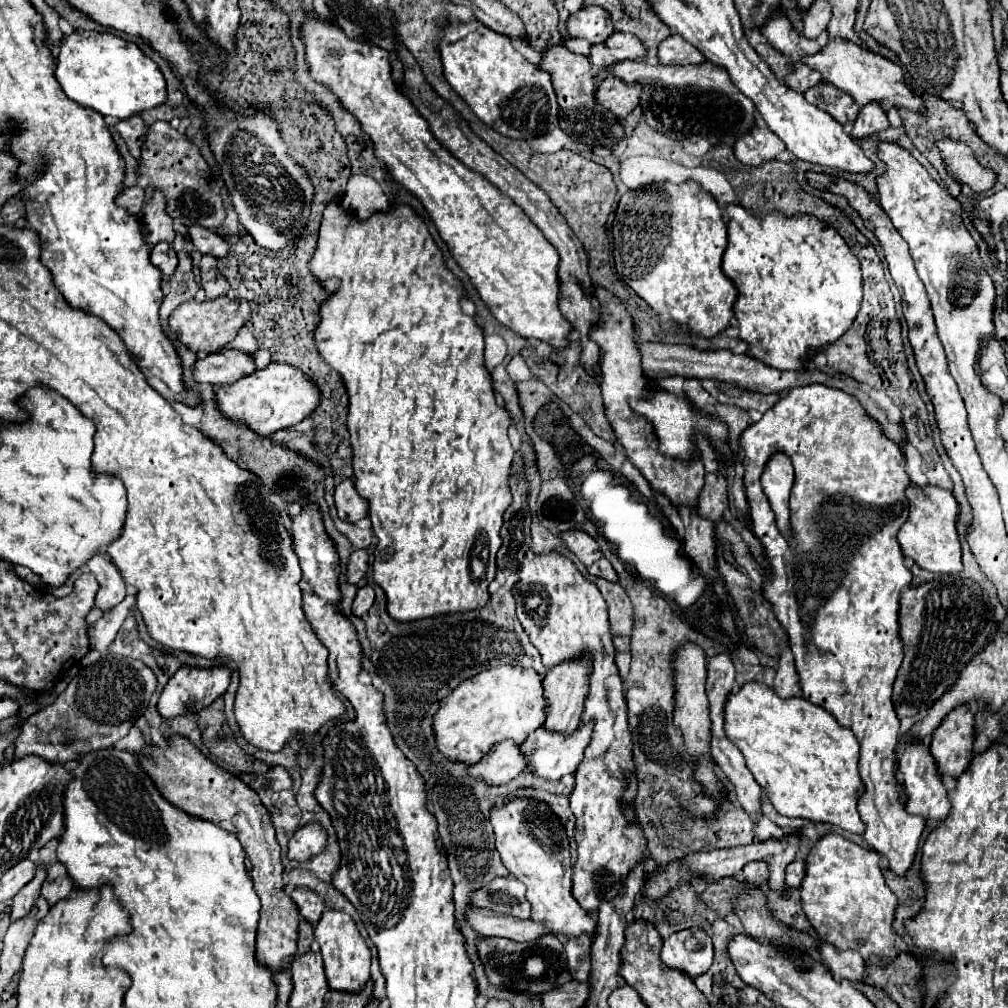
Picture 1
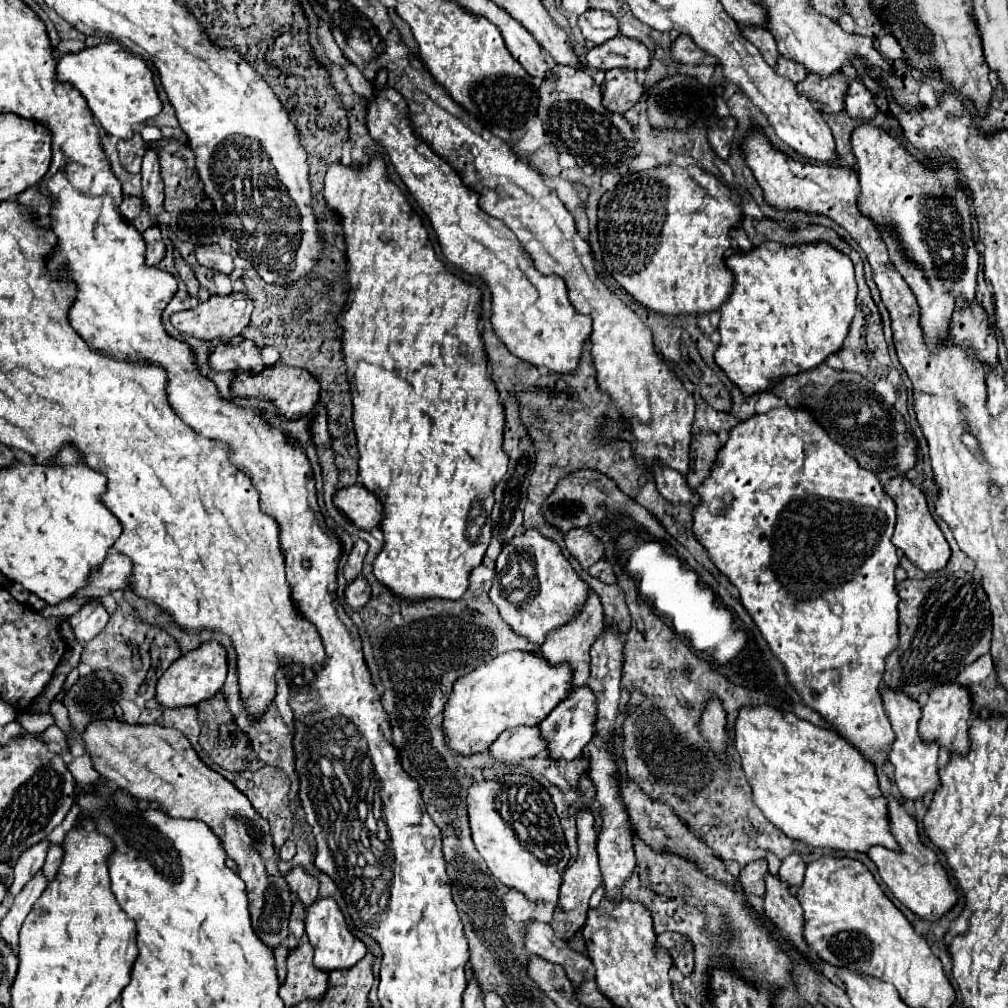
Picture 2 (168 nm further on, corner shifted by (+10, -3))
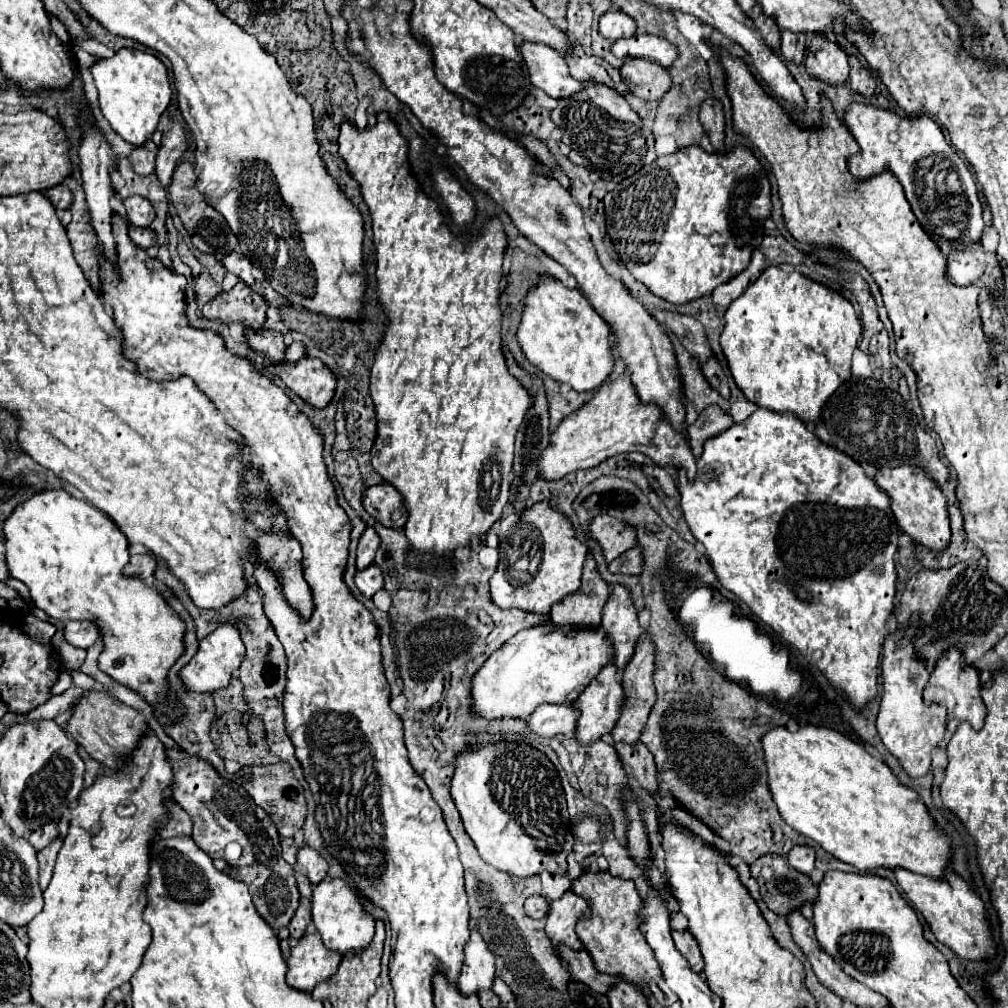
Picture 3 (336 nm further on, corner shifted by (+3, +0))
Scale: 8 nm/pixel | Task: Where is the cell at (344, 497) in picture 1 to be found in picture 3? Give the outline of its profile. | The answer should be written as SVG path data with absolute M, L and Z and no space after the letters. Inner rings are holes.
M385 482L369 486L363 492L363 506L377 522L381 522L387 528L403 528L403 524L405 524L407 514L405 514L405 506L401 502L401 494ZM401 512L403 512L403 516L401 516ZM395 514L399 514L399 518L393 518Z

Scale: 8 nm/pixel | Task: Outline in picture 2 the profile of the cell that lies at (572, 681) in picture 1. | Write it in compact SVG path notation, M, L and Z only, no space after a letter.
M590 589L586 605L580 609L578 617L574 617L574 621L568 621L566 625L562 625L562 629L554 629L554 633L550 633L550 637L546 637L546 641L540 647L540 653L554 665L558 663L570 663L574 669L574 681L572 685L578 687L582 683L586 683L588 679L588 671L590 671L590 647L596 641L596 637L602 633L604 629L604 613L602 613L602 605L598 595Z

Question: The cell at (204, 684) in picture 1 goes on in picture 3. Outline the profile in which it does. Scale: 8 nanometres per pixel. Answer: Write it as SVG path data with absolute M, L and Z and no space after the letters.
M223 624L199 642L197 654L189 660L189 664L185 664L181 668L179 678L185 684L185 688L189 688L191 692L215 692L215 690L229 686L229 682L231 682L235 670L239 668L239 664L243 662L243 658L245 658L245 646L239 638L237 628Z

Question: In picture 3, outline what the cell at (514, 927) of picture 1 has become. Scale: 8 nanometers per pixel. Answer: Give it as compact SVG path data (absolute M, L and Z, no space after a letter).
M557 946L555 948L557 956L561 960L567 962L567 970L571 974L573 980L579 980L579 982L585 982L591 990L597 990L597 992L603 992L613 986L613 982L617 982L619 978L605 978L605 974L597 972L595 964L593 964L593 958L589 956L589 952L585 948L581 950L571 950L569 946Z

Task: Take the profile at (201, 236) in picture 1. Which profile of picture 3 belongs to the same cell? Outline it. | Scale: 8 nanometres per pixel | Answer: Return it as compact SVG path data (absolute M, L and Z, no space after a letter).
M231 252L231 254L223 256L221 264L223 264L229 272L237 274L245 284L249 284L249 286L255 284L255 278L253 278L253 274L251 274L251 262L249 262L243 254L239 254L239 252Z

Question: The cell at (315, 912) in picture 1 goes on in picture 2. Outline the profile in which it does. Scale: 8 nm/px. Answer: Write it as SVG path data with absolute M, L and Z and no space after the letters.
M292 867L286 881L304 905L310 905L318 897L318 879L306 873L302 867Z

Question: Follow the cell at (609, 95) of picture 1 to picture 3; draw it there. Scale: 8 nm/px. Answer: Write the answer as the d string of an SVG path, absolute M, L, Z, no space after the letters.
M627 58L619 72L629 94L645 102L659 100L671 86L667 70L645 58Z

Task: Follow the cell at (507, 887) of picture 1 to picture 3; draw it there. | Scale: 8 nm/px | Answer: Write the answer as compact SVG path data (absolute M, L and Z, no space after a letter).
M541 894L529 896L525 900L525 914L529 918L545 918L547 916L547 910L549 910L549 904L547 904L547 900Z

